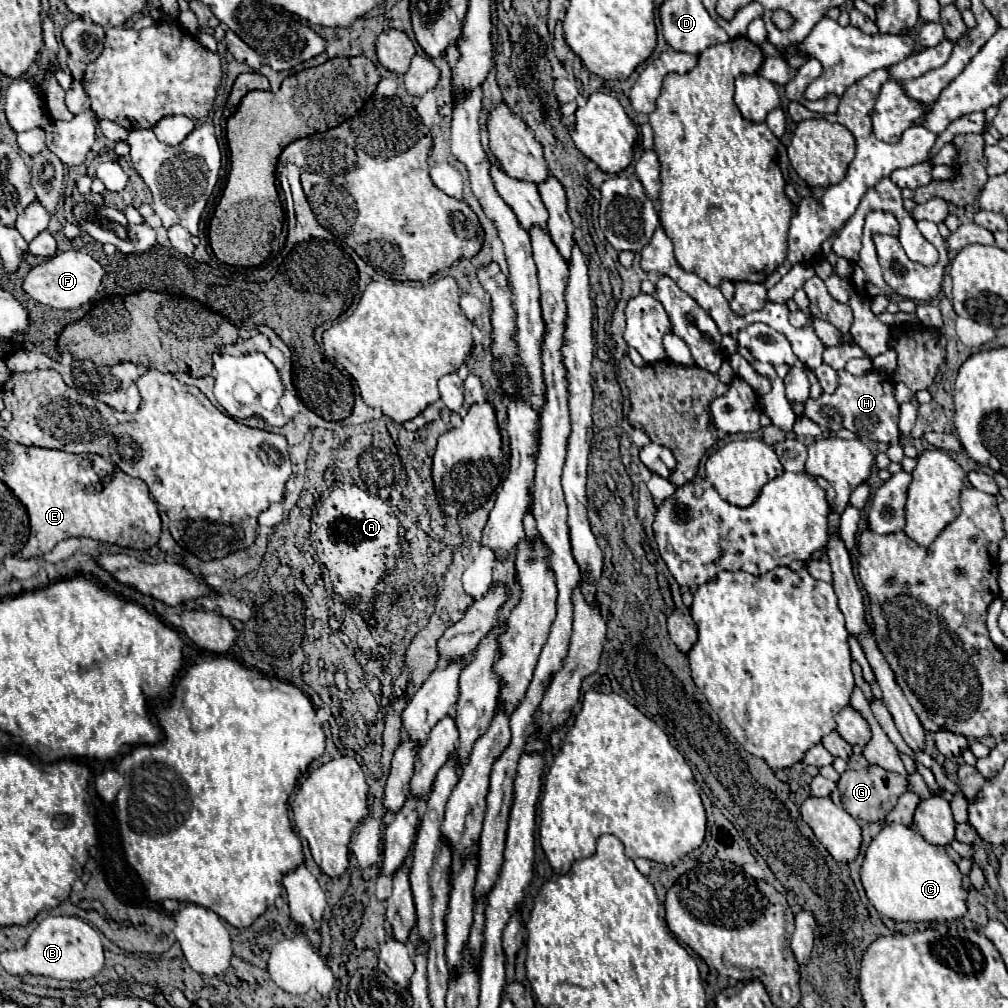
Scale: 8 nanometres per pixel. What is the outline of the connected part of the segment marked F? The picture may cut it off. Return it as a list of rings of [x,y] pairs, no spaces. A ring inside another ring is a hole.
[[[70,250],[70,252],[60,252],[52,258],[48,258],[46,262],[34,266],[28,272],[28,276],[24,278],[24,290],[40,304],[72,310],[72,308],[80,308],[90,298],[94,298],[94,294],[98,292],[98,286],[102,282],[102,276],[104,276],[104,270],[92,256]]]

